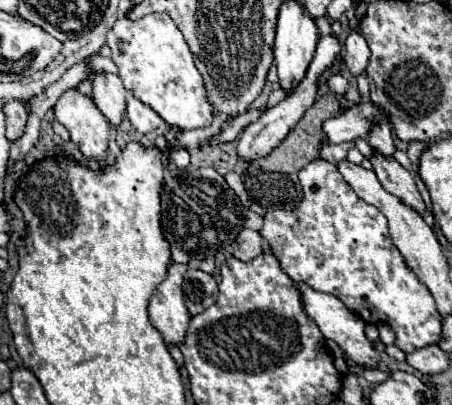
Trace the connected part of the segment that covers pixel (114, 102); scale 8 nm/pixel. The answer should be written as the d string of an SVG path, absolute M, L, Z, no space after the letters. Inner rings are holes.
M96 73L92 77L92 99L112 125L118 125L126 117L124 97L126 97L126 89L118 75Z

